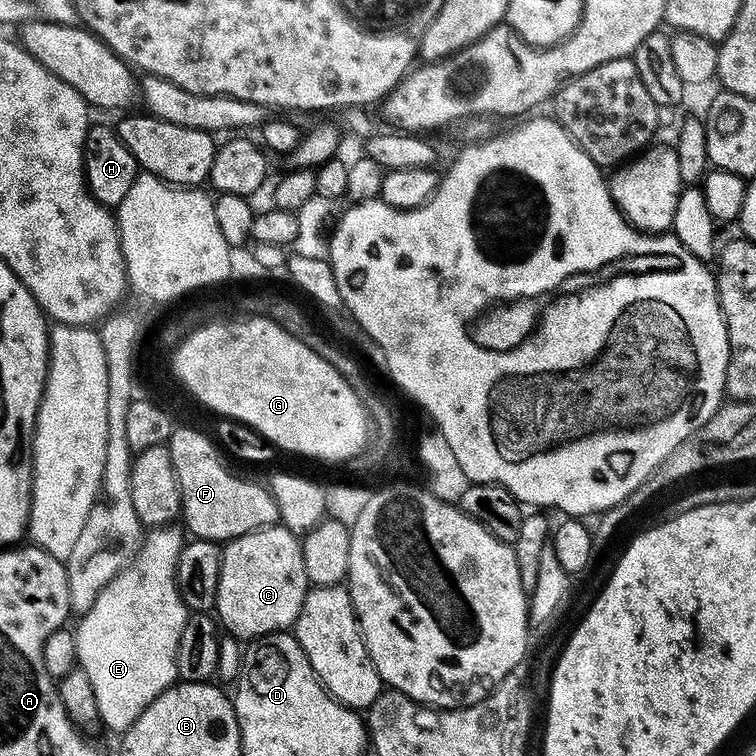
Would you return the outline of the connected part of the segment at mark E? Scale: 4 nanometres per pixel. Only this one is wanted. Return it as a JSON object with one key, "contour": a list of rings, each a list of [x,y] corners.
{"contour":[[[165,526],[151,529],[141,539],[134,559],[102,589],[94,606],[90,606],[85,616],[79,617],[80,625],[74,628],[77,665],[84,671],[86,678],[90,678],[90,686],[94,686],[94,698],[98,698],[100,724],[116,732],[115,734],[123,734],[127,728],[134,726],[142,710],[146,710],[146,706],[150,706],[150,702],[154,702],[158,694],[171,688],[178,680],[178,638],[182,638],[182,630],[190,613],[182,602],[176,585],[178,558],[186,543],[185,533],[177,528]]]}

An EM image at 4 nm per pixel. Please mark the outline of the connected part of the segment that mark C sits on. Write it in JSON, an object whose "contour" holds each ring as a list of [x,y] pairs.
{"contour":[[[283,526],[259,528],[250,534],[227,541],[220,554],[220,577],[216,595],[215,615],[218,624],[227,635],[235,636],[241,642],[259,640],[271,632],[283,632],[295,625],[300,617],[302,602],[309,590],[304,546],[301,537]]]}

